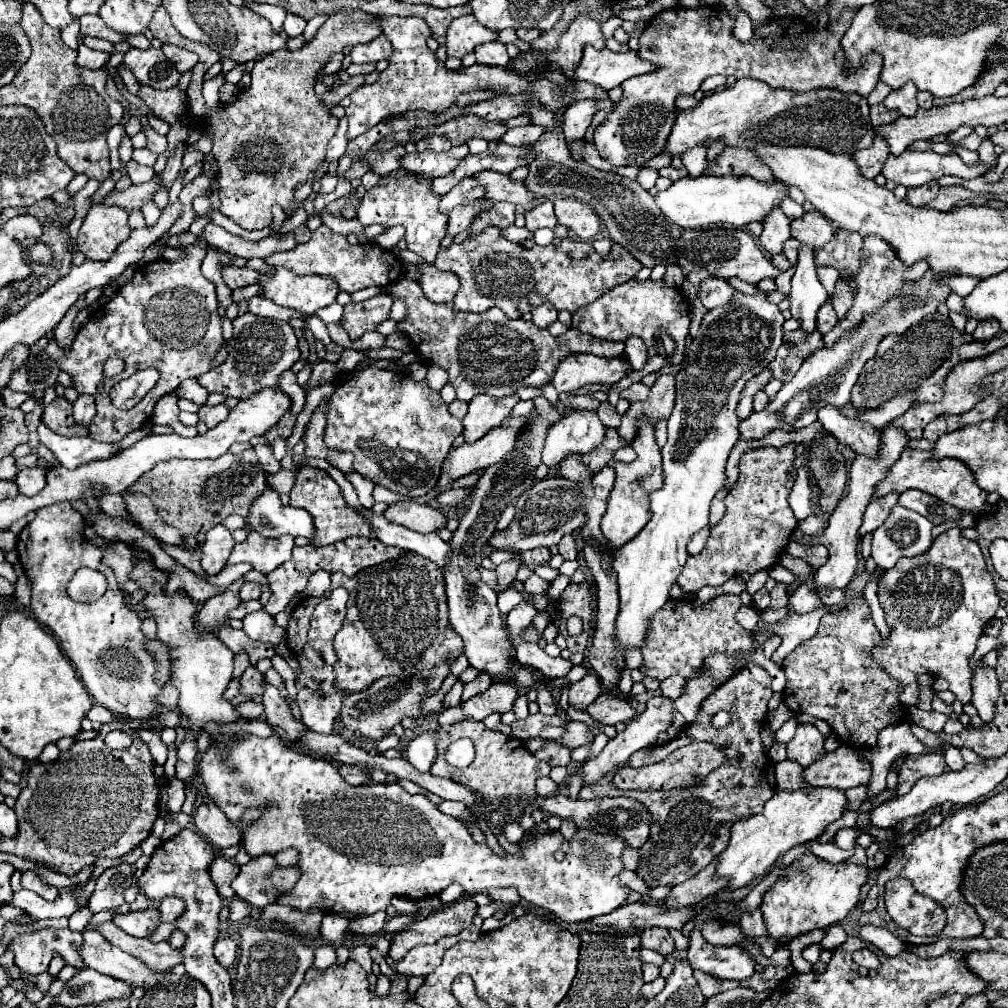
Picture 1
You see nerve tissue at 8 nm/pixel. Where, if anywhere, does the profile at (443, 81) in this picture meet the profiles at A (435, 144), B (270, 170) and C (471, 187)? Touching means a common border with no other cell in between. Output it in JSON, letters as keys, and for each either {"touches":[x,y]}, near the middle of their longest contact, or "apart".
{"A":"apart","B":{"touches":[380,26]},"C":"apart"}

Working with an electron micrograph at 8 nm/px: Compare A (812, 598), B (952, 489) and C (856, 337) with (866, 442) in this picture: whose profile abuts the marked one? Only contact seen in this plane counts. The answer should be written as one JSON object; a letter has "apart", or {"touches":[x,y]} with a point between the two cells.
{"A":{"touches":[878,450]},"B":"apart","C":{"touches":[823,407]}}

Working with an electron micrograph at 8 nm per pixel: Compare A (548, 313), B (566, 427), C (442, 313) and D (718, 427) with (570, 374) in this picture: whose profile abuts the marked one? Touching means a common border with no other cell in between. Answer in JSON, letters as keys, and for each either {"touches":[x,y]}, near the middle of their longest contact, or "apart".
{"A":"apart","B":"apart","C":{"touches":[582,353]},"D":"apart"}

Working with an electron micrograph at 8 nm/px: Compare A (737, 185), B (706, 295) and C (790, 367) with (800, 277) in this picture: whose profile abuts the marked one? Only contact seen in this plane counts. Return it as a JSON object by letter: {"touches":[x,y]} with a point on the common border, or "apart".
{"A":"apart","B":"apart","C":{"touches":[806,332]}}

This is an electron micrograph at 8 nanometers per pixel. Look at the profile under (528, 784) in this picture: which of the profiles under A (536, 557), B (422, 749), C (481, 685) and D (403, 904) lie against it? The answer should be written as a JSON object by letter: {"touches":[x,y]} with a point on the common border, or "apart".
{"A":"apart","B":{"touches":[436,751]},"C":"apart","D":"apart"}

